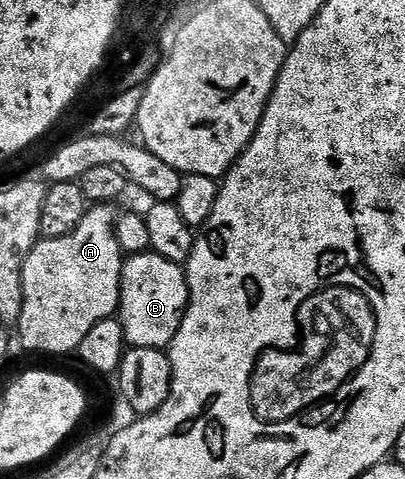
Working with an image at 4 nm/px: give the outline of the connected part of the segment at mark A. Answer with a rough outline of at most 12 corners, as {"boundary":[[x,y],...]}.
{"boundary":[[110,204],[22,269],[24,349],[73,355],[119,313]]}

